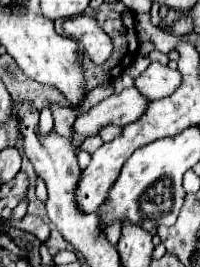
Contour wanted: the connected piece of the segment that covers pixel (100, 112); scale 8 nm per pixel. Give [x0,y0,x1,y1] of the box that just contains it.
[72,86,150,146]

